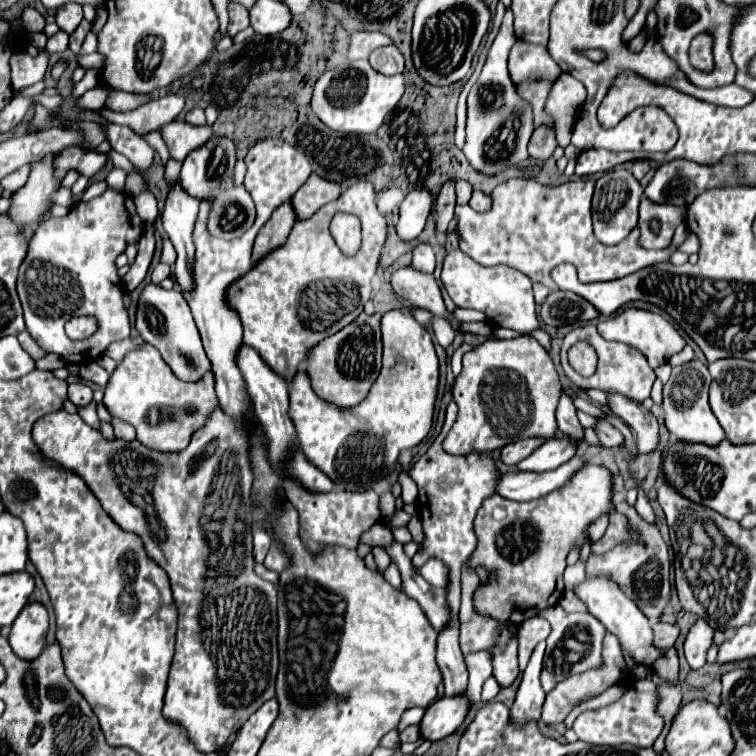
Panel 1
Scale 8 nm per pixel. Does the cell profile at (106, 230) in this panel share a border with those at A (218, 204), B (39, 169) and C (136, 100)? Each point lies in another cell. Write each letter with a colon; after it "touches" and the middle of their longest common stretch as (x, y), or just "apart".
A: apart
B: touches (41, 220)
C: apart

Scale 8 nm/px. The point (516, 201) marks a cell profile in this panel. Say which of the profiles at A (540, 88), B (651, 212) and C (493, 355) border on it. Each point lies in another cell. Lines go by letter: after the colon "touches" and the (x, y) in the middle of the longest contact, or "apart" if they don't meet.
A: apart
B: touches (654, 249)
C: apart

